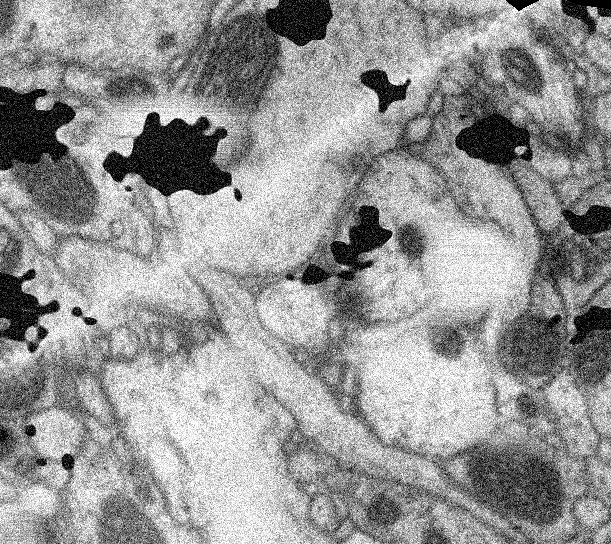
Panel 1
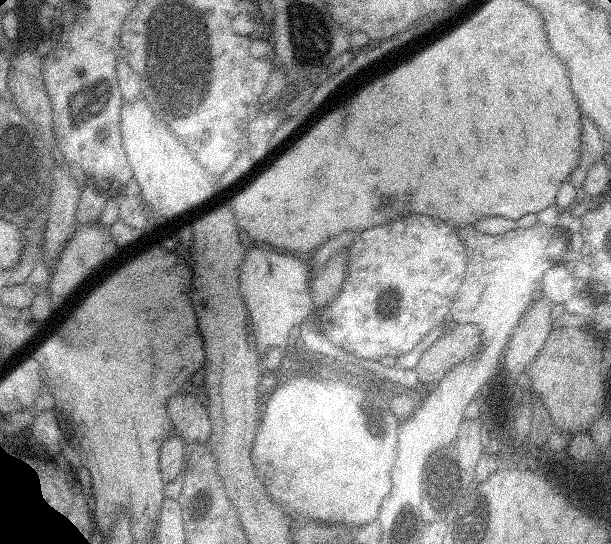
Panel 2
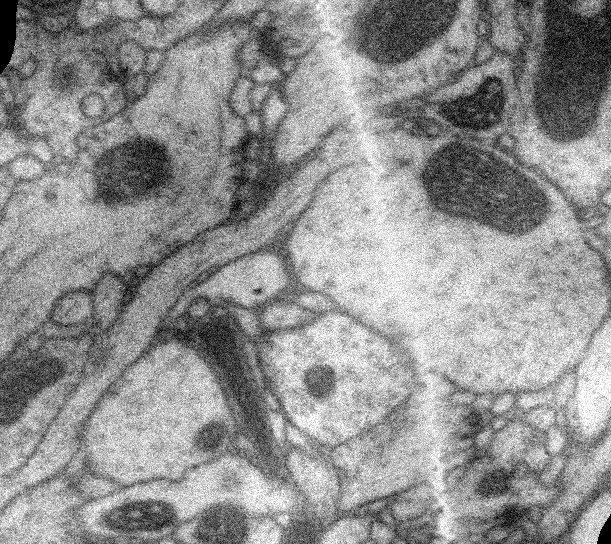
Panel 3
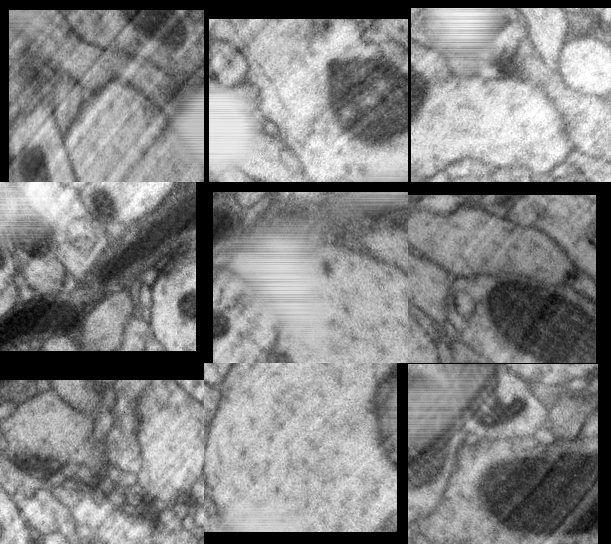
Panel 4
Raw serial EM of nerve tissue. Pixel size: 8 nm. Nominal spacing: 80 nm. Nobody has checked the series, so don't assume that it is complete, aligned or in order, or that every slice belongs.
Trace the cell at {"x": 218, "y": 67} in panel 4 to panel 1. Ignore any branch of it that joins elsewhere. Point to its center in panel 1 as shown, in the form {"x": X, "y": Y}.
{"x": 320, "y": 512}

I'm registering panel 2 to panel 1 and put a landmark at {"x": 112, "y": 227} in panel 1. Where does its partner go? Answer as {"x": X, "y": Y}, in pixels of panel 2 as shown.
{"x": 196, "y": 134}

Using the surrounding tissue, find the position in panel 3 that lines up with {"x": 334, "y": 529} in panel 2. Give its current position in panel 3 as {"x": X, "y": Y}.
{"x": 98, "y": 462}

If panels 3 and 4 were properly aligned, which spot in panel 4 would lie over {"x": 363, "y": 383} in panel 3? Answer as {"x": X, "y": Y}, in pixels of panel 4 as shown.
{"x": 228, "y": 360}

